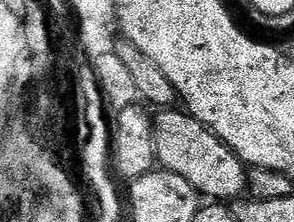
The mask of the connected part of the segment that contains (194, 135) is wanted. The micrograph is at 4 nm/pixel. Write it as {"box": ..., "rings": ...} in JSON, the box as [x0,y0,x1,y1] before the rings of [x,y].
{"box":[154,108,248,199],"rings":[[[179,108],[164,109],[162,113],[160,113],[163,115],[161,115],[159,119],[157,117],[154,119],[155,152],[158,161],[162,163],[169,172],[173,172],[177,176],[185,176],[185,180],[189,180],[189,184],[193,184],[193,188],[204,199],[242,199],[247,190],[248,167],[216,134],[209,132],[209,128],[201,125],[193,115],[184,112],[182,109],[179,109],[180,111],[177,109]]]}

